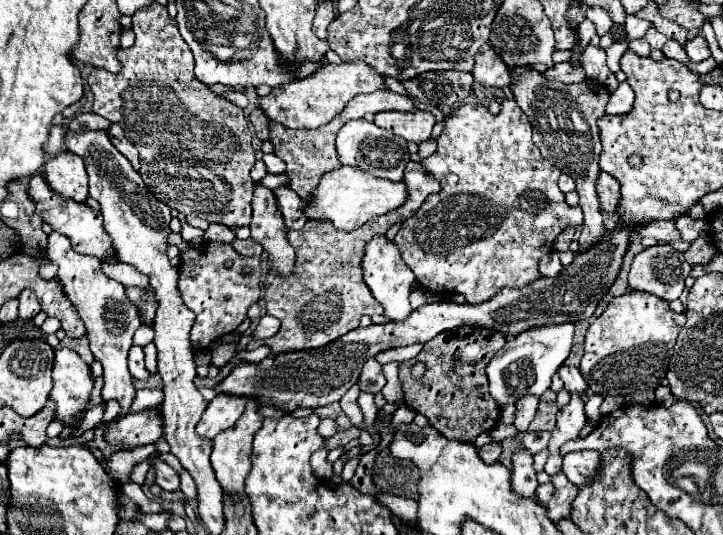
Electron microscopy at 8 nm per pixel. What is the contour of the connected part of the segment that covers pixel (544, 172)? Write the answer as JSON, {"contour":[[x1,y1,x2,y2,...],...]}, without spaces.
{"contour":[[507,97,501,101,499,115,493,115,481,103,465,103,465,105,457,107,453,111,453,115,445,119,443,133,437,139,437,151,431,157,423,159,421,165,425,167,427,173,433,175,433,179,437,179,441,183,441,191,435,195,429,195,423,201,423,205,415,211,415,215,403,221,399,233,395,235,395,243,401,251,407,267,415,273,417,283,423,285,423,289,427,289,427,291,433,291,433,293,453,293,455,291,455,293,461,293,467,299,467,303,483,303,483,301,489,301,491,297,495,297,495,293,499,293,503,287,523,289,541,275,539,273,539,261,543,255,549,255,553,251,555,237,567,227,581,227,583,225,583,209,579,209,579,205,573,207,565,201,565,193,559,191,557,181,555,181,555,171,559,171,559,169,541,157,539,149,531,141,531,123,529,123,527,115,519,109,519,105,513,97]]}

